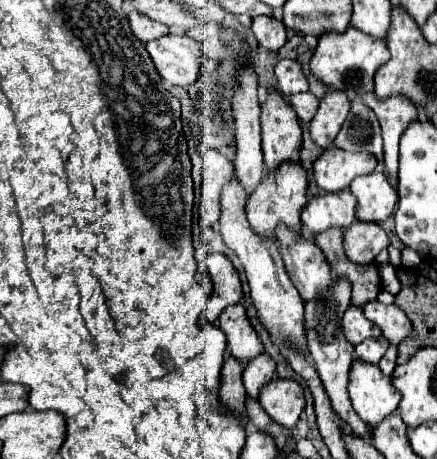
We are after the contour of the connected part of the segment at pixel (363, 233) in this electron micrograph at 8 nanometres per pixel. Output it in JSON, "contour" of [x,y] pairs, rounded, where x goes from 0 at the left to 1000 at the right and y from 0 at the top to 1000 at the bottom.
{"contour":[[[815,481],[801,499],[787,503],[792,560],[810,573],[824,577],[856,573],[860,556],[888,538],[892,538],[888,508],[865,486]]]}

